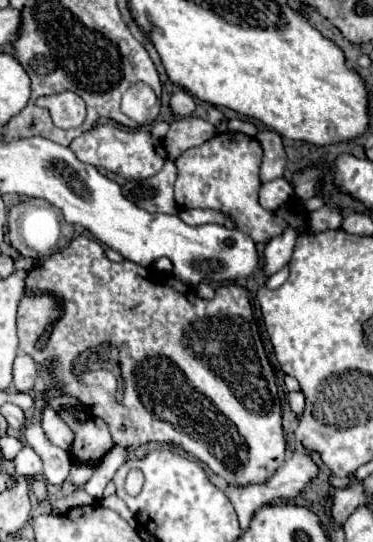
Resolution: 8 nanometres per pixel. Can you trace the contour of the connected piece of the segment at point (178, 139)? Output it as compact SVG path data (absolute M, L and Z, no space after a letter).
M195 116L179 118L171 124L171 128L165 136L167 154L171 160L177 160L185 150L201 146L213 134L215 134L215 126L201 120L201 118L195 118Z

